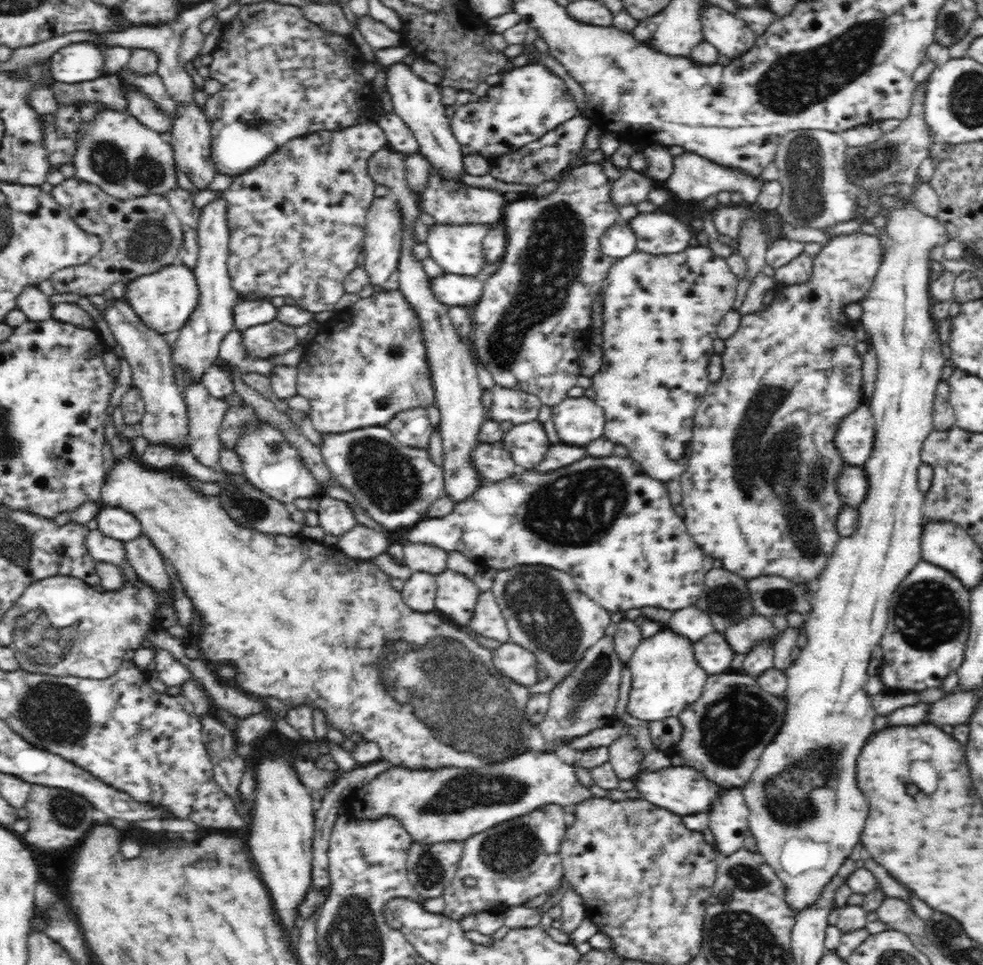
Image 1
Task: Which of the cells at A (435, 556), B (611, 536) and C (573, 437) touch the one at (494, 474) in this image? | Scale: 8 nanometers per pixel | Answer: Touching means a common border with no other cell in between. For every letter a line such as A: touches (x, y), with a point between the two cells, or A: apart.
A: apart
B: touches (502, 479)
C: apart

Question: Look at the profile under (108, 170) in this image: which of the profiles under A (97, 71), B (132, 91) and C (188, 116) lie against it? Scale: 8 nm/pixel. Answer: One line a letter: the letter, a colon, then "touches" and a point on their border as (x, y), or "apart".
A: apart
B: touches (145, 124)
C: touches (172, 151)

